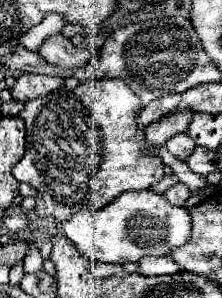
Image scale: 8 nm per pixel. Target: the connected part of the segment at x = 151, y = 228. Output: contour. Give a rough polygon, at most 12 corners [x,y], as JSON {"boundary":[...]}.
{"boundary":[[135,190],[63,230],[89,260],[165,256],[191,234],[187,208]]}

